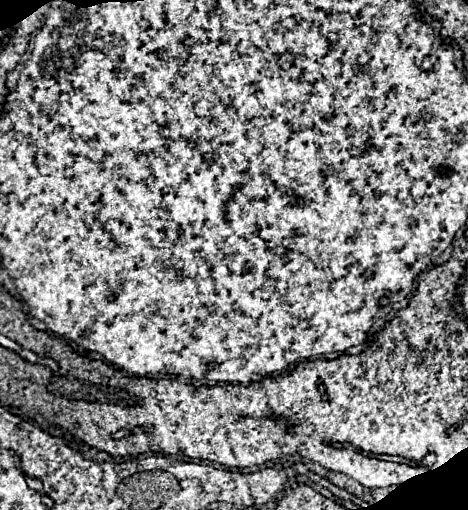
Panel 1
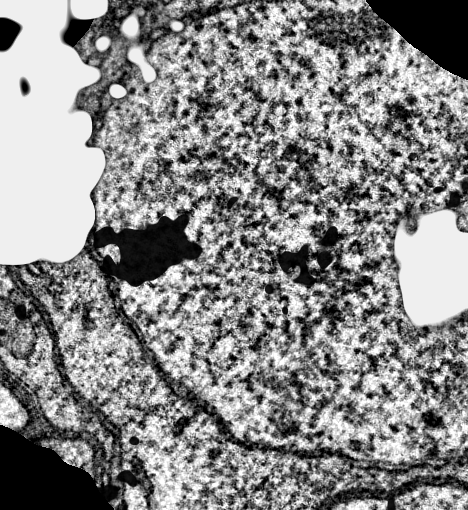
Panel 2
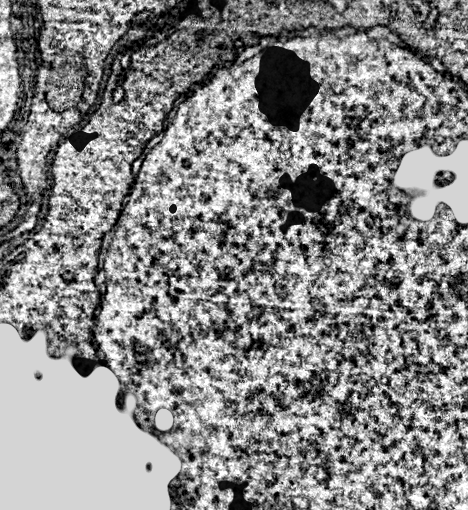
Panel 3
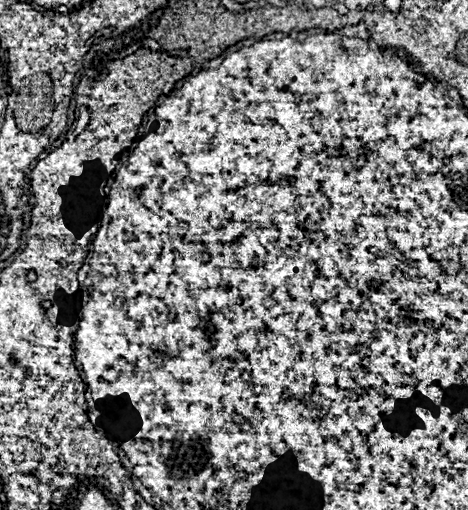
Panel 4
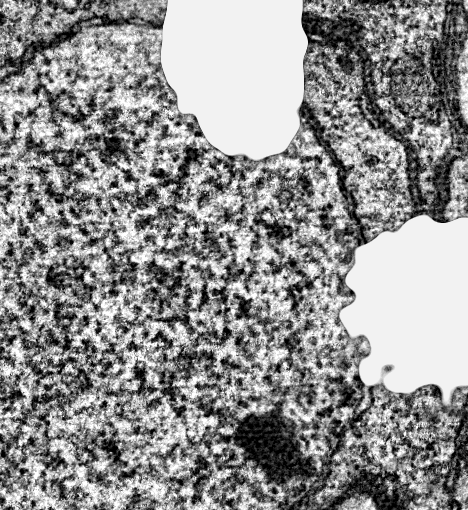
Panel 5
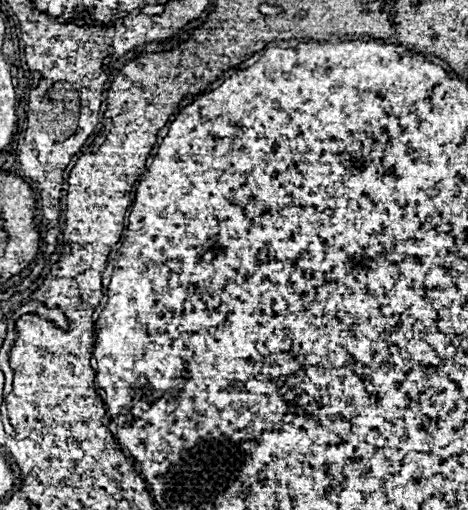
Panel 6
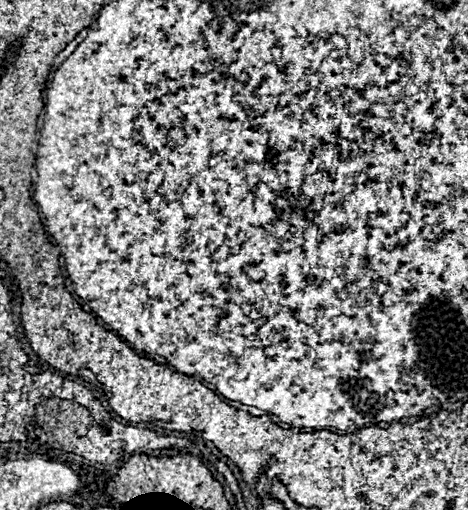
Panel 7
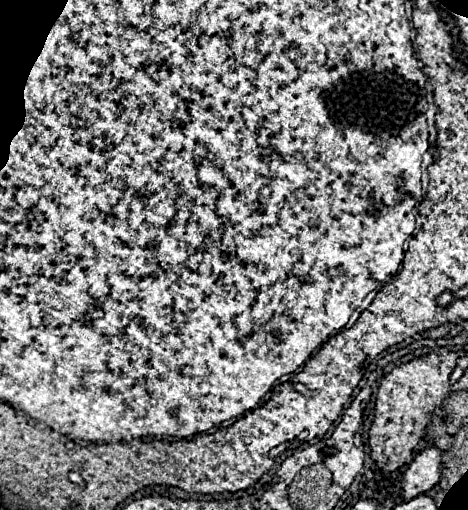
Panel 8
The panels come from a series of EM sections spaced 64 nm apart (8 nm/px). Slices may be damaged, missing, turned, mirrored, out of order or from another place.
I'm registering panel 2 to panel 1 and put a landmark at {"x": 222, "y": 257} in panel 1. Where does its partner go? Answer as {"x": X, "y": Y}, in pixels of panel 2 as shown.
{"x": 244, "y": 270}

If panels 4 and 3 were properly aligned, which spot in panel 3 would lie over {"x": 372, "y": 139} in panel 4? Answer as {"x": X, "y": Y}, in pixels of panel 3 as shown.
{"x": 400, "y": 138}

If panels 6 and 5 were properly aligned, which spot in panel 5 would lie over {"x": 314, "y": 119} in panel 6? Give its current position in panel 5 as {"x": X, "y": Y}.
{"x": 156, "y": 99}

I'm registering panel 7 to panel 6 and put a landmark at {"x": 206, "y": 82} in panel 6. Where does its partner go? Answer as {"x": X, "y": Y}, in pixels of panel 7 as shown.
{"x": 60, "y": 271}

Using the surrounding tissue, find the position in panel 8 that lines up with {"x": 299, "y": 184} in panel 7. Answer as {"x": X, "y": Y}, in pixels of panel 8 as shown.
{"x": 167, "y": 187}

